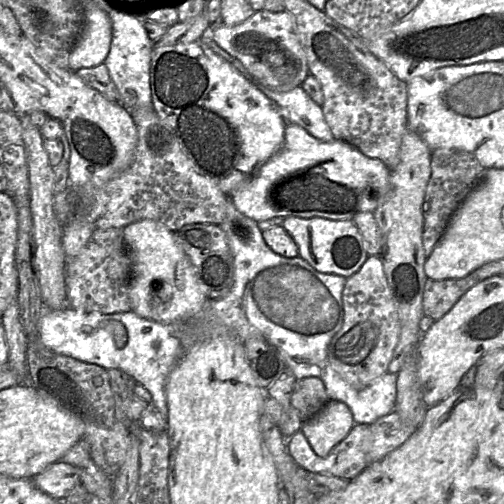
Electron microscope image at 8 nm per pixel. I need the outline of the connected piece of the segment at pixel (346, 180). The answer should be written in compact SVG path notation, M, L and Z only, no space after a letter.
M287 123L281 149L265 162L247 183L228 197L240 213L256 222L274 217L319 217L352 221L357 213L375 210L380 195L375 191L374 183L376 180L388 180L389 184L390 176L391 169L379 159L367 157L355 147L337 139L329 142L318 140L301 126Z

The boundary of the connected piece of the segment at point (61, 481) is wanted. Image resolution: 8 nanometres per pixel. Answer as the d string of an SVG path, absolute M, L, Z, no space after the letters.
M58 461L32 478L41 491L58 500L64 500L81 483L81 468Z

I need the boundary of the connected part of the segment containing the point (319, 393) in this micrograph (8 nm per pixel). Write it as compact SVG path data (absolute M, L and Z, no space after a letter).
M317 377L296 379L291 403L299 413L302 422L313 417L329 400L324 383Z

